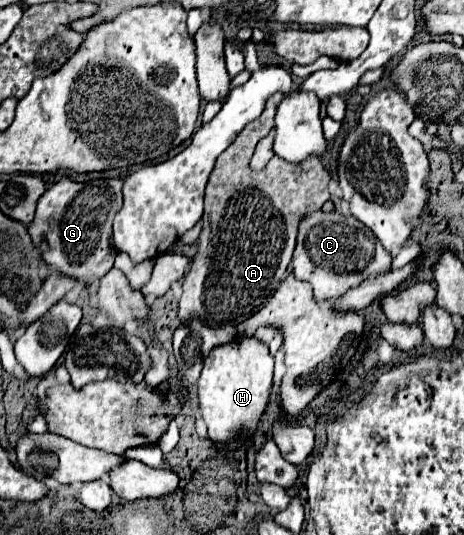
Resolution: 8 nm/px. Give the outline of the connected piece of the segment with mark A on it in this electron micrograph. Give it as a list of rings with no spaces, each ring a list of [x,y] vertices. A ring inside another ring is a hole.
[[[272,94],[266,100],[266,110],[254,120],[246,124],[246,130],[238,134],[238,138],[232,142],[230,150],[224,150],[214,164],[214,170],[210,174],[210,184],[206,184],[206,196],[204,196],[204,216],[202,216],[202,232],[196,242],[196,254],[192,256],[192,262],[184,274],[182,282],[182,298],[180,298],[180,320],[188,322],[190,318],[202,318],[208,326],[228,324],[238,320],[240,316],[252,314],[258,306],[262,306],[270,294],[278,288],[278,282],[282,282],[286,268],[290,264],[294,246],[296,246],[296,234],[298,234],[298,222],[302,214],[320,210],[324,202],[330,200],[328,182],[330,174],[322,166],[320,158],[306,158],[306,162],[300,162],[300,166],[290,166],[290,162],[274,156],[262,172],[250,170],[250,158],[254,154],[254,148],[258,140],[264,138],[264,132],[270,132],[274,124],[276,106],[280,104],[284,94]]]

